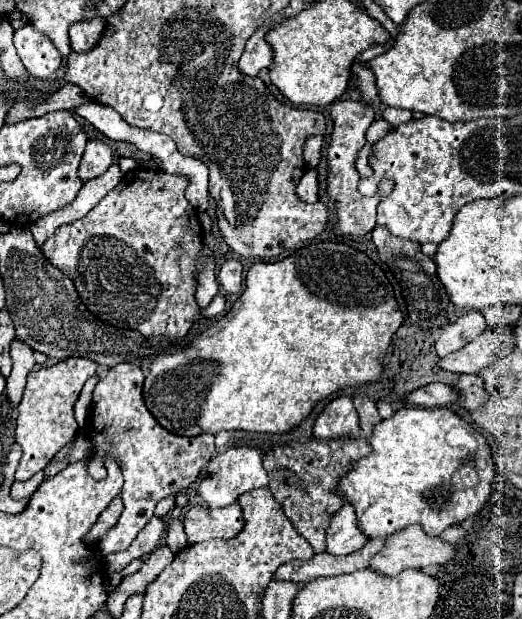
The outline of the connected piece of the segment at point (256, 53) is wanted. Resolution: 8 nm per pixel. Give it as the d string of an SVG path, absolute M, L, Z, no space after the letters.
M275 16L273 22L261 26L259 30L255 30L255 34L247 40L245 52L243 52L243 56L241 56L239 64L237 64L237 66L239 66L239 72L243 72L245 76L255 78L255 76L259 74L259 70L271 66L271 58L273 58L273 56L271 56L271 46L267 46L267 42L265 42L265 34L267 34L267 30L269 30L271 26L279 24L279 22L285 20L285 18L287 18L287 16Z

